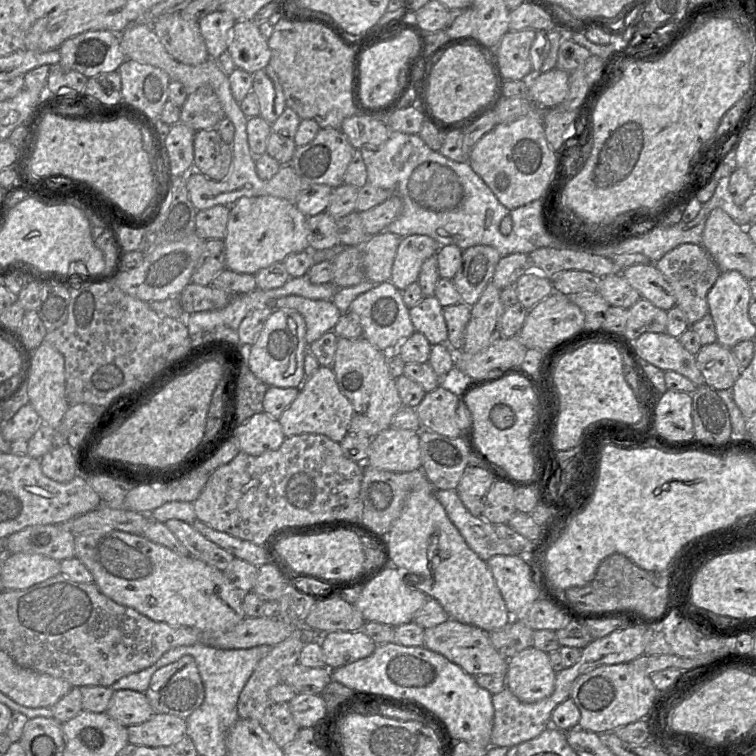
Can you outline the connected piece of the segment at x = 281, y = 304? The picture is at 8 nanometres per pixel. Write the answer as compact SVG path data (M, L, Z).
M290 295L277 299L272 309L293 309L304 318L305 340L311 344L328 331L333 331L341 313L331 300L311 300Z

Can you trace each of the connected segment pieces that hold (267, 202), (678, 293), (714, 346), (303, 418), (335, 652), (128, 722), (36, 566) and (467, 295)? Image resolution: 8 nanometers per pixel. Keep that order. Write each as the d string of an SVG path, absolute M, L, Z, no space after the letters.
M270 195L241 197L233 205L230 206L230 213L226 227L224 244L225 244L225 268L237 273L255 275L261 269L265 269L274 263L283 262L285 258L291 254L309 250L307 217L297 209L294 202L290 202L282 198Z
M680 244L667 252L655 266L673 288L676 306L684 312L690 326L709 314L707 295L721 271L702 244Z
M718 342L702 345L696 354L696 363L705 384L716 391L731 390L741 373L731 348Z
M320 366L311 377L304 380L297 397L278 421L286 437L316 434L339 443L348 433L351 417L352 405L339 391L332 368Z
M362 630L336 631L320 635L325 667L336 669L370 656L376 643Z
M132 690L115 691L105 713L125 727L141 724L155 715L145 693Z
M16 553L3 558L5 590L23 590L60 574L60 562L41 554Z
M476 245L462 250L461 266L452 279L460 301L472 307L492 280L500 254L492 246Z

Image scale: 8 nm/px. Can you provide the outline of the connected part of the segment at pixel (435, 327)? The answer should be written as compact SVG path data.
M435 296L424 297L409 309L409 314L415 331L423 334L431 345L447 344L448 330L443 307Z

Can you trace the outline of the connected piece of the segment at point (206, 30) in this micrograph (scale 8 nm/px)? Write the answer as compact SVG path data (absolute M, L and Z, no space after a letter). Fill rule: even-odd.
M214 11L198 21L209 58L217 59L227 51L230 33L236 20L229 12Z

